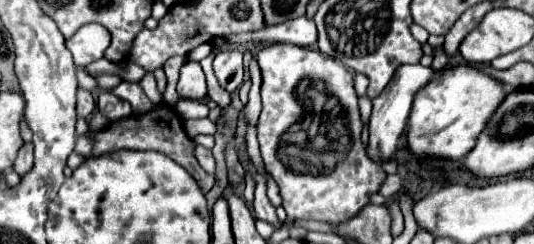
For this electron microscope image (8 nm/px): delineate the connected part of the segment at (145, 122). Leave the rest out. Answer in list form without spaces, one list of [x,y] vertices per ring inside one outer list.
[[[157,104],[153,110],[143,112],[143,114],[131,114],[129,118],[121,118],[117,122],[107,124],[105,128],[91,132],[91,140],[93,140],[93,156],[101,156],[107,152],[115,152],[121,148],[129,148],[129,150],[155,150],[161,154],[167,154],[169,158],[173,158],[177,164],[181,164],[199,184],[201,192],[207,194],[215,180],[211,174],[207,174],[197,158],[195,158],[195,142],[187,136],[185,128],[183,128],[183,120],[181,116],[167,104]]]

